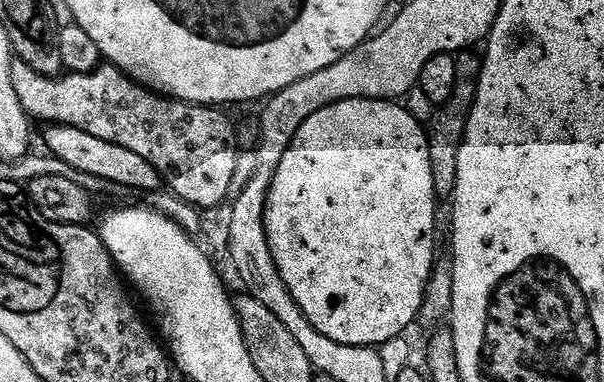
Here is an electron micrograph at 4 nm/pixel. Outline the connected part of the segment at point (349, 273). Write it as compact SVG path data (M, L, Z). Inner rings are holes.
M350 98L337 104L329 104L329 108L321 108L321 112L313 112L305 124L293 136L291 146L281 156L281 164L271 181L271 191L267 197L265 212L265 228L269 248L273 252L273 260L281 272L281 280L285 280L285 288L297 300L301 312L313 324L321 336L329 336L329 340L337 340L337 344L350 346L383 346L389 340L406 335L407 329L418 319L419 309L425 296L427 282L435 268L435 185L433 184L433 168L429 168L429 144L424 123L419 122L408 112L406 105L396 104L391 100L377 98Z

